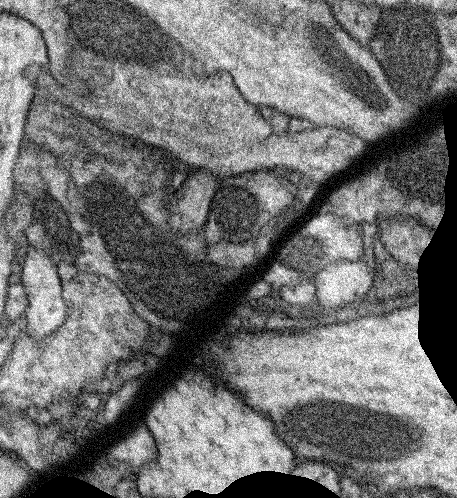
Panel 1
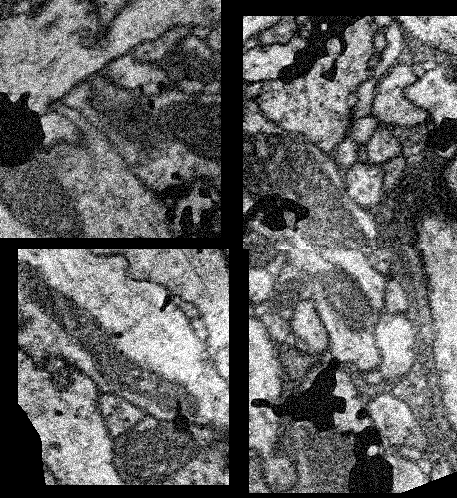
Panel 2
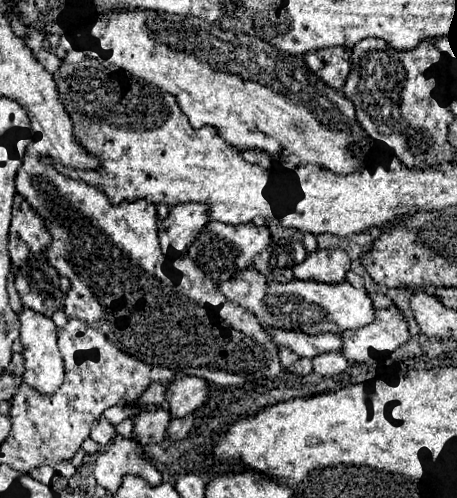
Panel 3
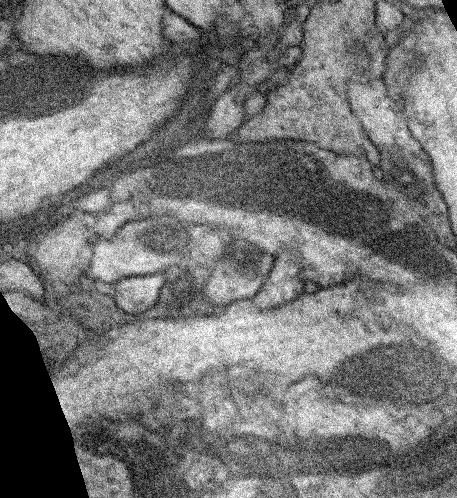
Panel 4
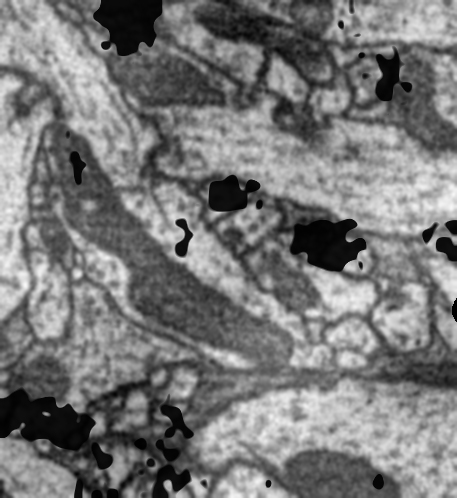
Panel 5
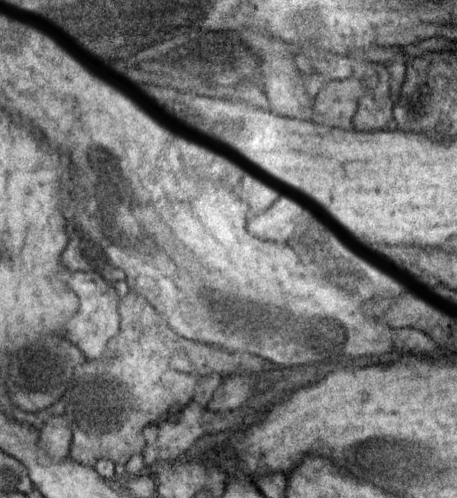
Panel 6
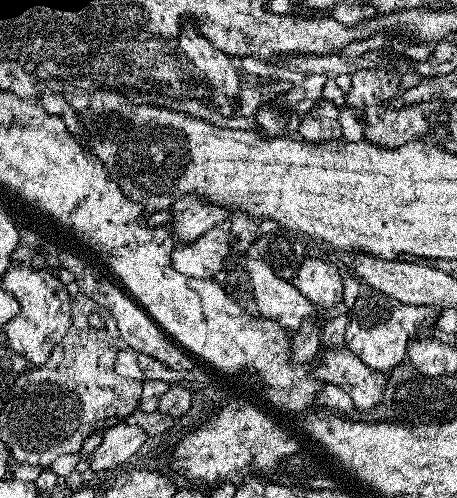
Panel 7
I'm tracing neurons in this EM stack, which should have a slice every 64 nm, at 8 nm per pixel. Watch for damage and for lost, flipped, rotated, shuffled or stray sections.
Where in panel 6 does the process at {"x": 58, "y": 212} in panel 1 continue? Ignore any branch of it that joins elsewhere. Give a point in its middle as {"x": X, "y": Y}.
{"x": 81, "y": 254}

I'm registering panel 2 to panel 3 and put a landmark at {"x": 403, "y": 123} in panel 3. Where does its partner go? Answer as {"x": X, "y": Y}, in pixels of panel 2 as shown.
{"x": 207, "y": 457}

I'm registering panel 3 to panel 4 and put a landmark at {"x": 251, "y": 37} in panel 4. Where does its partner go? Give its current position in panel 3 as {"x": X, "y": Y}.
{"x": 130, "y": 462}

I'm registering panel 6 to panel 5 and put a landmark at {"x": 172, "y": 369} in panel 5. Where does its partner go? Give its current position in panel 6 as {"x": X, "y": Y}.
{"x": 226, "y": 375}

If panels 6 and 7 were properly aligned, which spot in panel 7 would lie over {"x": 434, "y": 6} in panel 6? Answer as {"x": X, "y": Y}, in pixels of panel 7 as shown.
{"x": 380, "y": 17}

